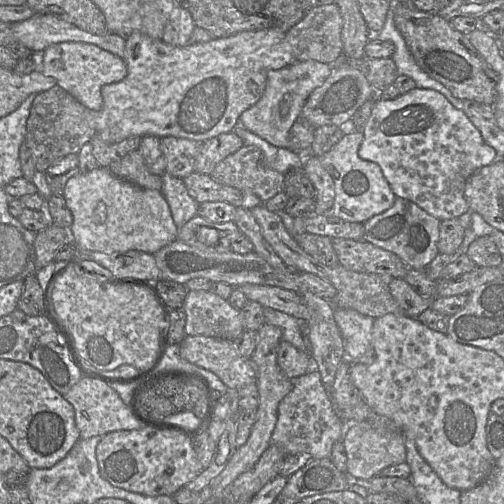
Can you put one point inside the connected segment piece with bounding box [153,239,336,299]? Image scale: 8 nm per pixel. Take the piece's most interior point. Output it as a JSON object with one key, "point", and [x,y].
{"point":[177,261]}

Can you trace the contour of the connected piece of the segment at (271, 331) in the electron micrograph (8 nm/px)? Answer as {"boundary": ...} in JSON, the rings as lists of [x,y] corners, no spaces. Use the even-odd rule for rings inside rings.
{"boundary":[[[264,323],[258,330],[258,342],[251,357],[256,370],[256,384],[259,393],[255,423],[248,440],[237,448],[222,472],[210,482],[209,485],[213,491],[223,491],[240,475],[251,470],[271,444],[271,436],[277,422],[279,403],[293,388],[293,380],[285,375],[277,362],[277,350],[281,341],[282,331],[277,326]]]}

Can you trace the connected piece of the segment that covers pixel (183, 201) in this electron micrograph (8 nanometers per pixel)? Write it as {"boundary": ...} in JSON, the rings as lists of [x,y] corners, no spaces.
{"boundary":[[[164,173],[162,179],[161,192],[170,207],[172,218],[179,230],[198,214],[199,204],[189,195],[183,179],[169,173]]]}

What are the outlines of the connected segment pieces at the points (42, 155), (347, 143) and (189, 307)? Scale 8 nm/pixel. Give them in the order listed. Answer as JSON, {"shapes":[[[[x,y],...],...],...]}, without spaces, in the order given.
{"shapes":[[[[58,84],[36,95],[26,123],[25,136],[36,170],[44,173],[49,166],[68,154],[78,154],[82,146],[90,142],[95,135],[92,110]]],[[[355,131],[344,135],[327,153],[317,156],[335,184],[332,215],[344,221],[364,223],[391,208],[396,199],[380,166],[375,162],[360,158],[358,152],[363,140],[363,131]]],[[[187,290],[182,309],[186,316],[185,335],[235,340],[244,331],[242,311],[232,307],[228,300],[210,290]]]]}

